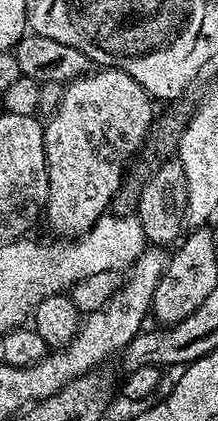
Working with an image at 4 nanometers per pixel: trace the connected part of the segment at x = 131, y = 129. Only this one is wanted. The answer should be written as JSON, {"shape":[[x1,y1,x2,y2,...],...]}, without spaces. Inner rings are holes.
{"shape":[[102,67,100,70,90,71,79,80,70,80,68,84,64,85,59,110,55,110,55,114,48,117,47,123,44,125,45,160,49,164,49,200,45,203,44,215,49,216,50,226,59,235,65,236,61,238,81,238,92,233,97,219,110,211,113,195,121,189,121,181,124,180,126,171,133,157,137,155,141,143,145,141,147,130,153,125,154,115,155,104,149,93,143,90,143,86,139,86,139,82,135,82,135,78,131,78,126,72,119,71,118,68]]}

